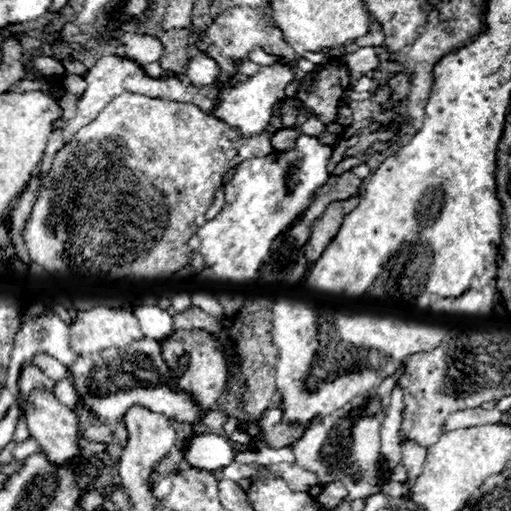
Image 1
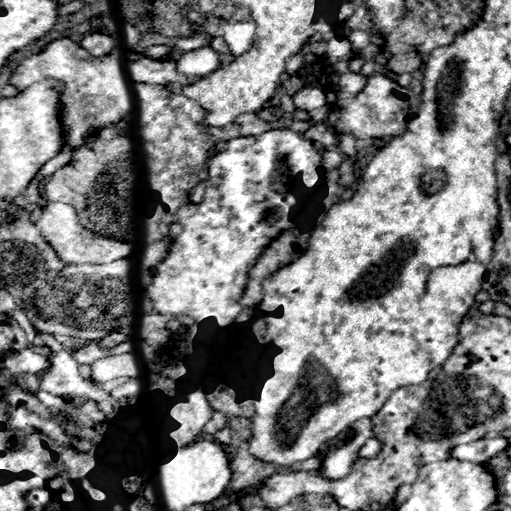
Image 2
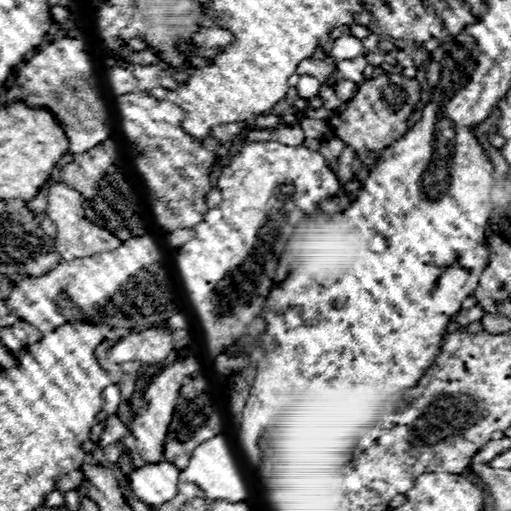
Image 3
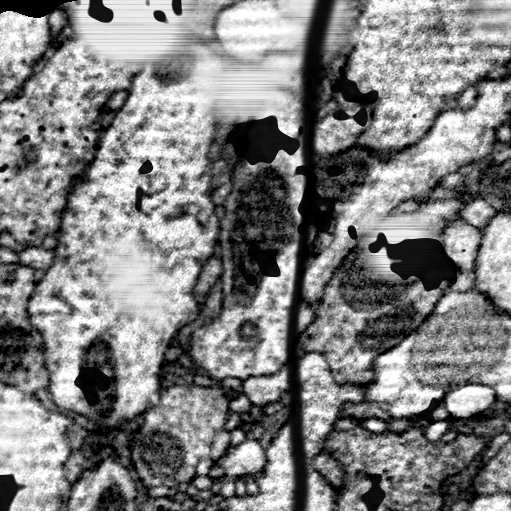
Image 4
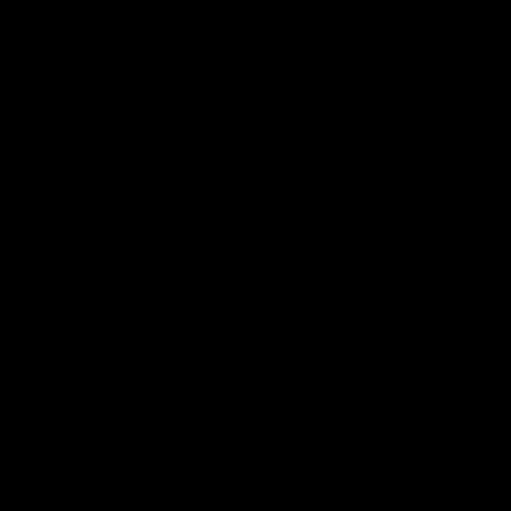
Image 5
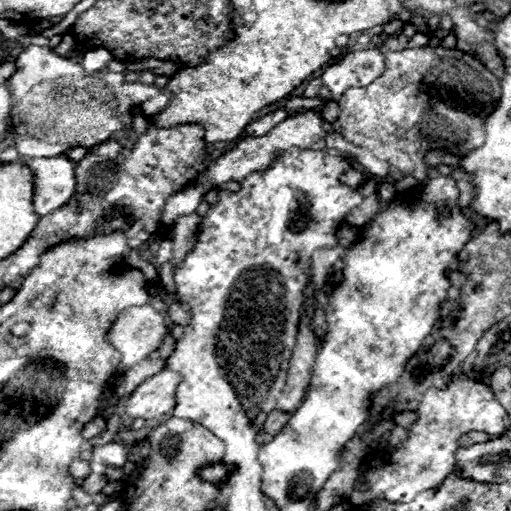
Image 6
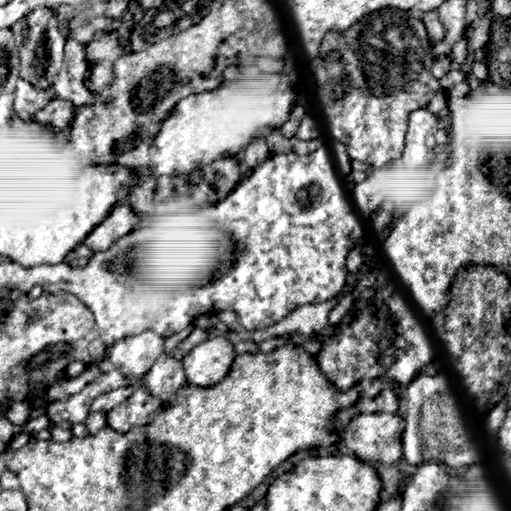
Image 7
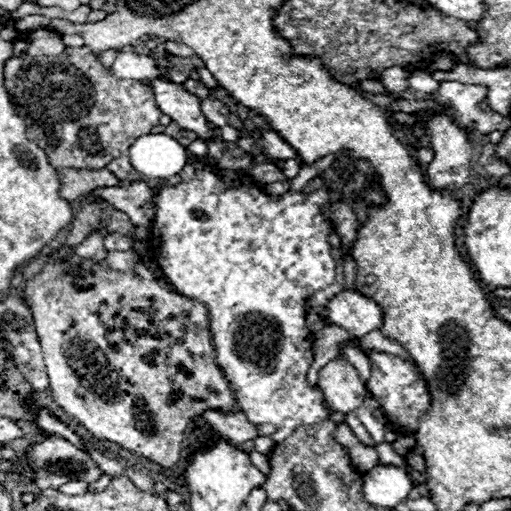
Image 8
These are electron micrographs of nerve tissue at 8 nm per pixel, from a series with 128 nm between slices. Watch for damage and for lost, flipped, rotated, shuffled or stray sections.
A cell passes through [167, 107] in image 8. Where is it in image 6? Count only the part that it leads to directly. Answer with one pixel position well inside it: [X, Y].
[307, 130]

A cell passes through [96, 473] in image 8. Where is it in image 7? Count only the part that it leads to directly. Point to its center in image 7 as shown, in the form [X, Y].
[40, 50]

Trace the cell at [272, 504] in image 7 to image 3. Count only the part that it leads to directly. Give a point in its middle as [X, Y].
[12, 161]

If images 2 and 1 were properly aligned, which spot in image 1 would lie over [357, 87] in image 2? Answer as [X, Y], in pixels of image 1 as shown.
[368, 101]

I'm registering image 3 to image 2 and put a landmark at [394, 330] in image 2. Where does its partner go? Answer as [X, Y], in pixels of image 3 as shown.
[389, 336]

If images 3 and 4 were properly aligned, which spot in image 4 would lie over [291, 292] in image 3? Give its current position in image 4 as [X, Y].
[212, 241]

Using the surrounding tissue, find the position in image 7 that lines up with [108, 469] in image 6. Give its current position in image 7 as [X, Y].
[57, 414]

